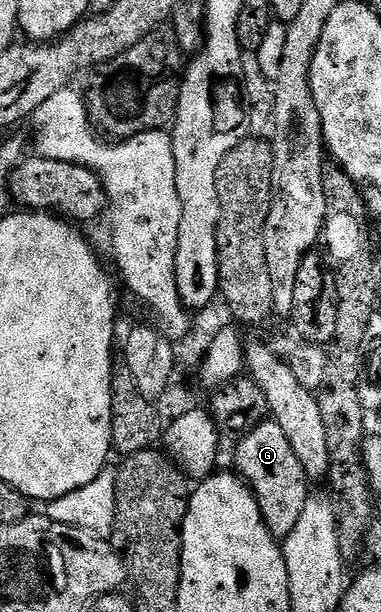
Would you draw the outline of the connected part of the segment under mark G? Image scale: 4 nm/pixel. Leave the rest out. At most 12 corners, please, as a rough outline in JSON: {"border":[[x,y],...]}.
{"border":[[275,420],[236,446],[235,473],[278,540],[298,525],[310,479]]}

